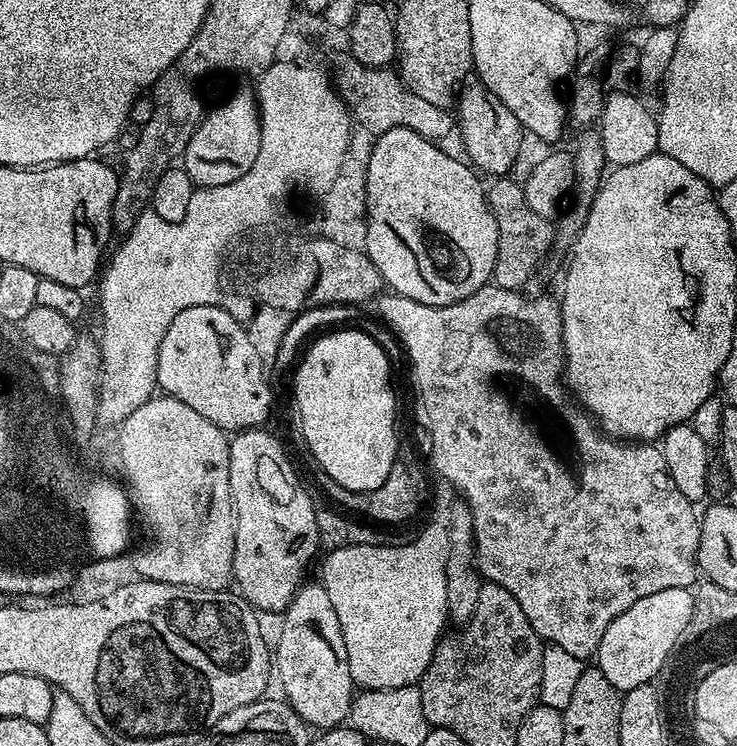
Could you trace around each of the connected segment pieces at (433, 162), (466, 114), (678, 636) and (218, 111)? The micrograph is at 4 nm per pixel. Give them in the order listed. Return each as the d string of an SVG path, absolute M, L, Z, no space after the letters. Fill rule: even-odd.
M408 128L386 130L374 145L369 169L366 171L365 206L367 208L367 222L364 251L374 262L374 266L378 266L385 285L395 295L414 298L414 302L422 302L426 306L453 304L470 294L474 294L474 290L483 288L485 284L491 281L494 262L498 254L498 222L494 222L494 214L488 205L485 185L483 183L480 185L479 178L481 179L481 177L463 159L461 159L462 161L455 160L450 153L443 152L439 147L441 147L439 143L428 140Z
M472 78L460 89L458 97L458 134L468 151L467 159L473 169L489 172L489 177L504 178L513 171L519 143L525 134L518 118L505 106L479 78Z
M687 588L658 590L658 594L649 594L647 598L634 602L626 614L618 614L618 618L606 626L606 634L602 634L594 664L602 670L602 674L606 674L610 686L623 694L657 679L655 676L663 670L668 655L684 636L694 610L692 599L693 593Z
M251 91L236 92L217 108L209 107L205 111L203 120L186 146L182 167L190 174L195 187L226 186L230 182L238 182L238 178L254 166L254 158L258 158L261 146L260 110L255 95Z

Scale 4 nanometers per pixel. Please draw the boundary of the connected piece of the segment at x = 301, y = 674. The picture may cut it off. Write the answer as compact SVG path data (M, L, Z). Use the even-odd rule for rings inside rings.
M323 583L302 584L285 608L282 619L278 644L274 646L274 670L280 678L287 703L313 729L339 727L351 715L356 685L350 674L338 614Z

